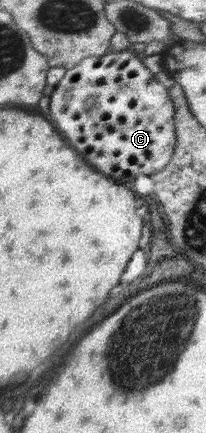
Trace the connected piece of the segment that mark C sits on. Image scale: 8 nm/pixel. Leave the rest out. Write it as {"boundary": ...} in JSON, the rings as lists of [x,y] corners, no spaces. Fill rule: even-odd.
{"boundary":[[[133,51],[109,52],[100,57],[87,57],[78,62],[54,86],[50,95],[49,116],[63,131],[67,142],[92,167],[118,183],[134,181],[141,174],[161,172],[172,157],[176,145],[175,105],[163,84],[153,78]]]}

